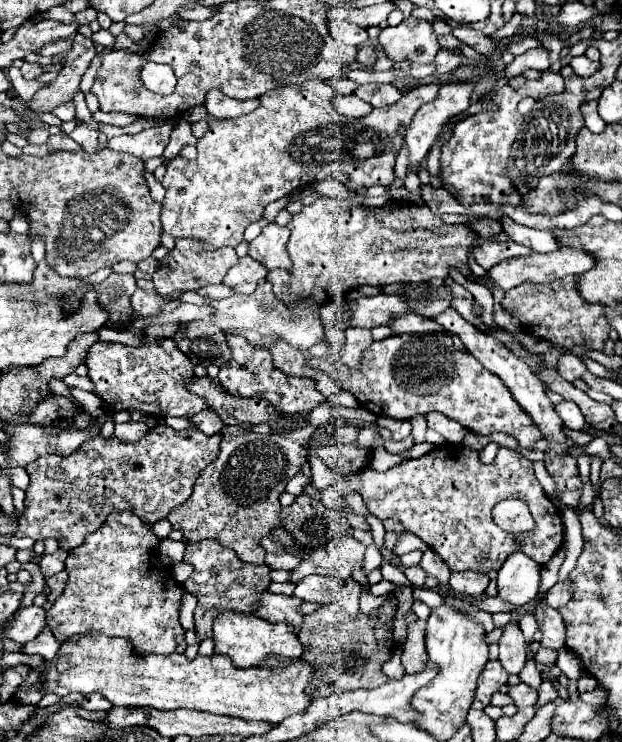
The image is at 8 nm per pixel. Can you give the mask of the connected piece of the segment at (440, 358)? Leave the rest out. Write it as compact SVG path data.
M394 334L390 338L372 342L372 346L364 350L362 362L356 368L348 368L348 366L340 364L340 360L332 362L332 354L328 354L324 358L316 358L316 356L308 358L308 366L330 374L340 384L340 388L352 392L356 396L358 404L362 408L374 412L376 416L410 420L412 416L428 414L432 410L436 410L476 434L504 432L504 434L516 438L520 448L526 448L526 450L534 450L534 444L538 440L544 440L544 434L540 432L540 428L536 428L536 424L532 424L532 418L528 418L528 412L524 412L516 404L516 400L512 398L512 394L504 386L504 382L496 374L488 372L470 352L456 350L452 346L452 340L448 334L446 336L444 334Z

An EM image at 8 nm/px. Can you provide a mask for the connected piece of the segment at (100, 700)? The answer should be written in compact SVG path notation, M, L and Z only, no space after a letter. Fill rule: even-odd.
M96 694L86 696L86 698L82 700L82 708L84 708L84 710L90 710L90 712L98 712L98 710L110 710L112 707L113 705L110 700L104 700L104 696L96 696Z

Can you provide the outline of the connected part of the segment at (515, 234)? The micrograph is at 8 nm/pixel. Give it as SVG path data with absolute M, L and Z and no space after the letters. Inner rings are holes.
M502 216L502 218L500 218L500 224L502 224L502 228L510 234L510 238L512 238L516 244L528 246L528 248L532 248L534 252L552 252L552 250L562 248L562 244L560 244L560 242L554 238L554 234L548 232L548 230L534 230L534 228L520 226L520 224L516 224L512 218L508 218L508 216Z

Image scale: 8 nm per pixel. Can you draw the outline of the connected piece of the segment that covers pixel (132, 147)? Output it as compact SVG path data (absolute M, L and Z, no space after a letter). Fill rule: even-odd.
M162 124L148 128L140 134L128 134L128 136L116 136L110 138L106 144L98 144L98 152L102 150L114 150L114 152L128 152L132 156L140 156L142 160L160 156L168 144L172 126Z

